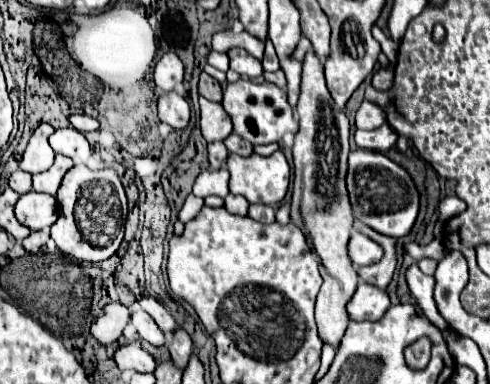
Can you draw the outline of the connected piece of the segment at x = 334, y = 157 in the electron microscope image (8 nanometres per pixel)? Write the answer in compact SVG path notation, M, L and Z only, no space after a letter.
M308 51L302 61L302 83L300 99L296 105L300 117L300 131L296 133L292 155L294 155L294 189L290 203L290 219L298 225L306 239L310 239L310 251L318 257L318 269L324 279L316 301L316 325L322 343L330 343L334 349L340 345L342 333L350 325L346 303L354 295L358 285L358 273L346 255L354 215L346 191L348 171L348 117L334 105L324 81L322 61Z

